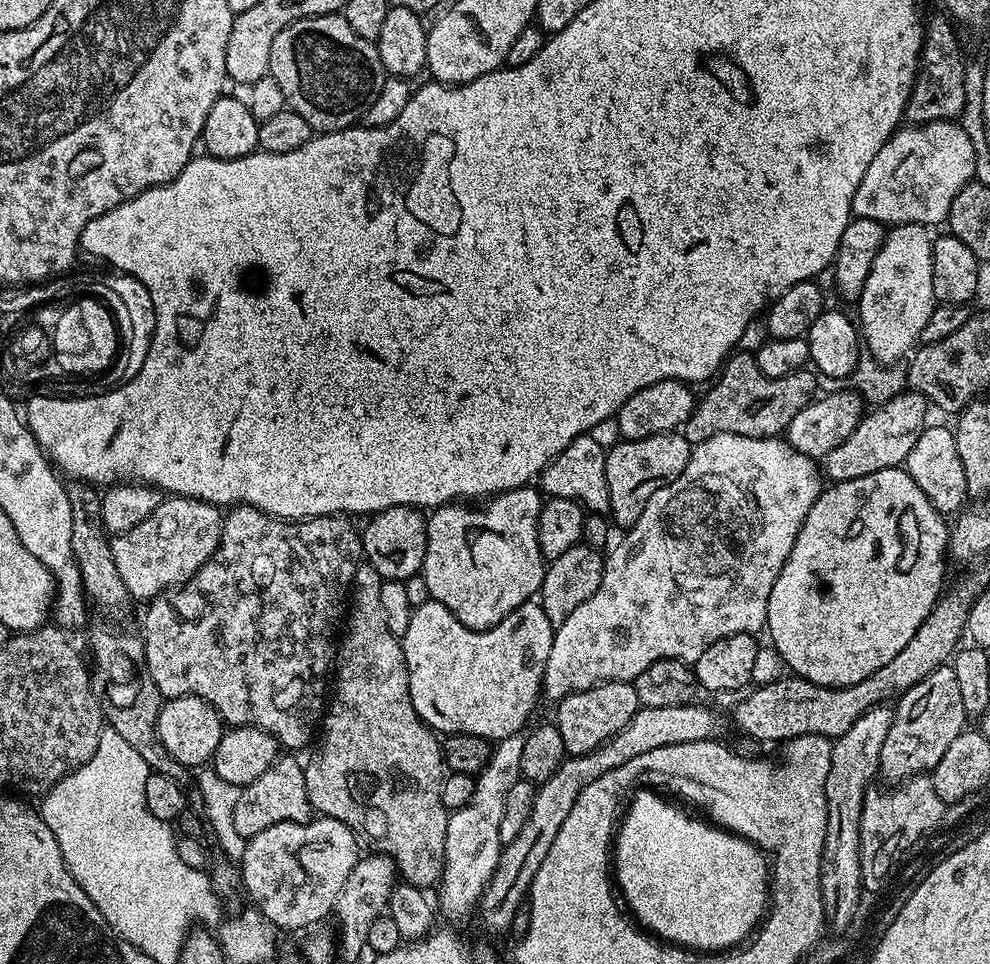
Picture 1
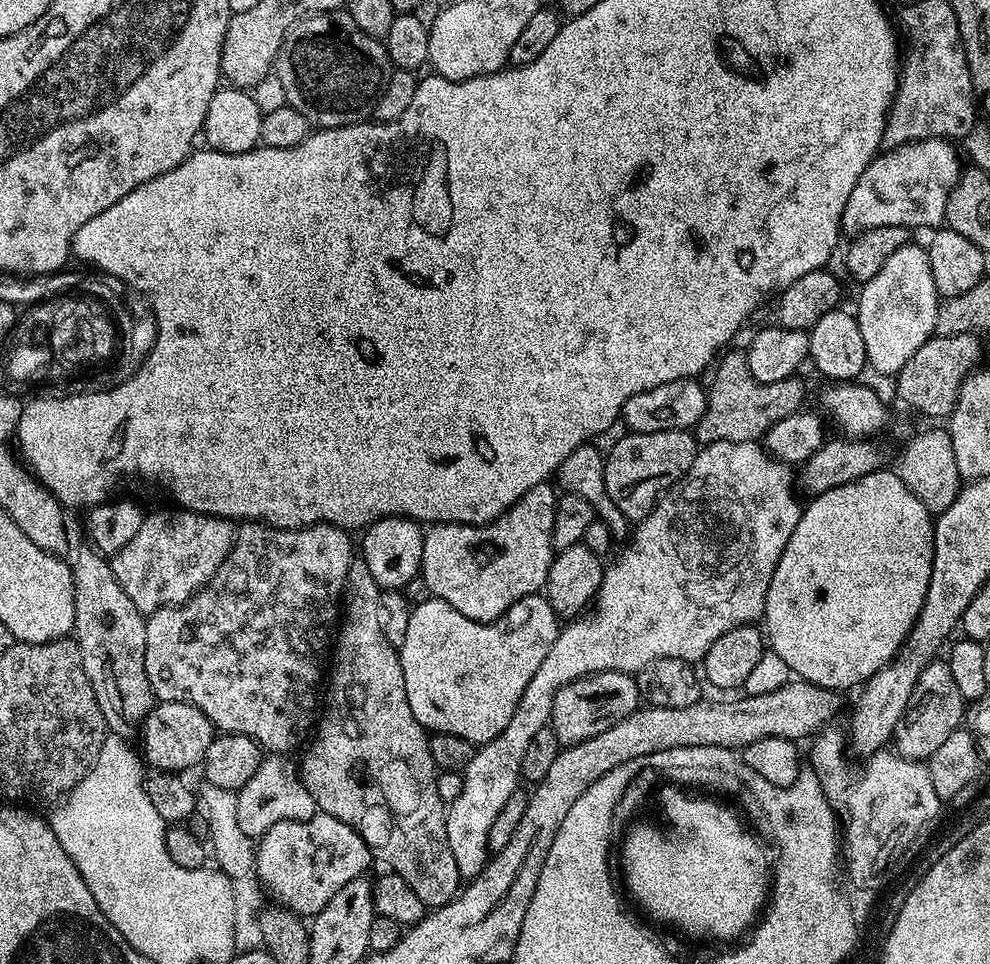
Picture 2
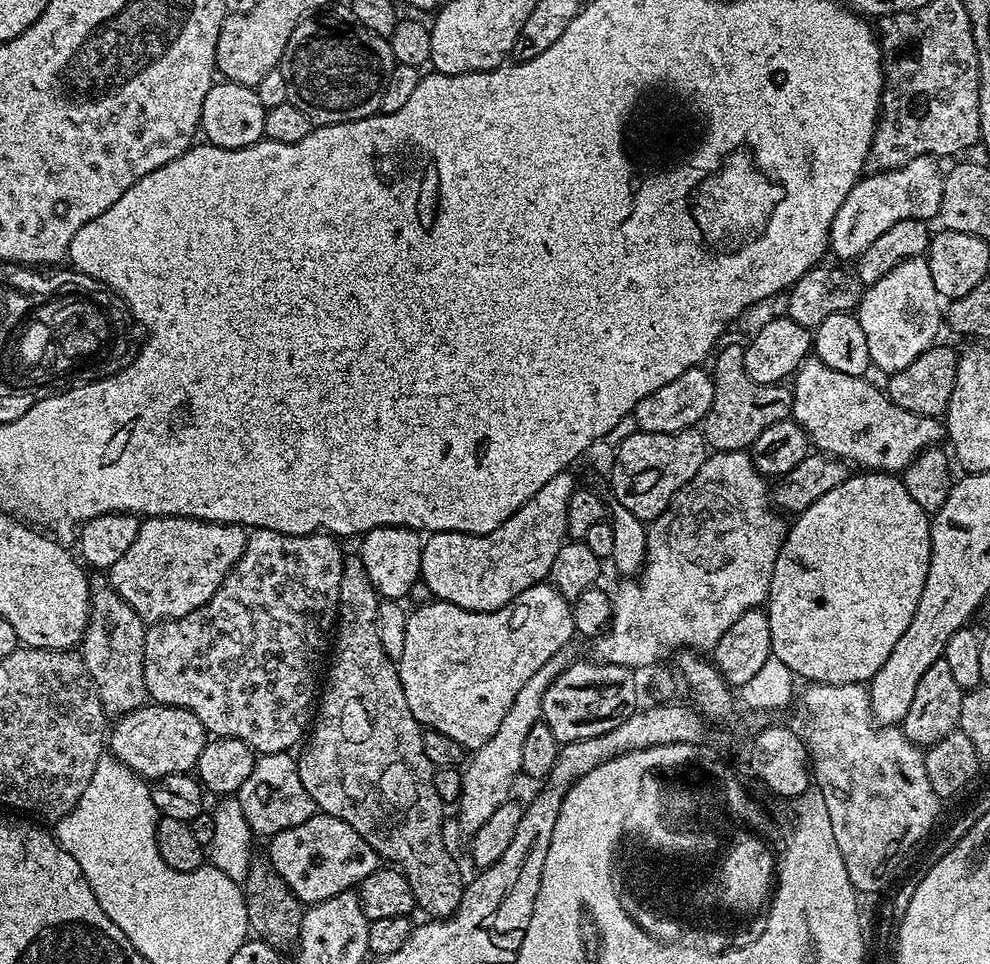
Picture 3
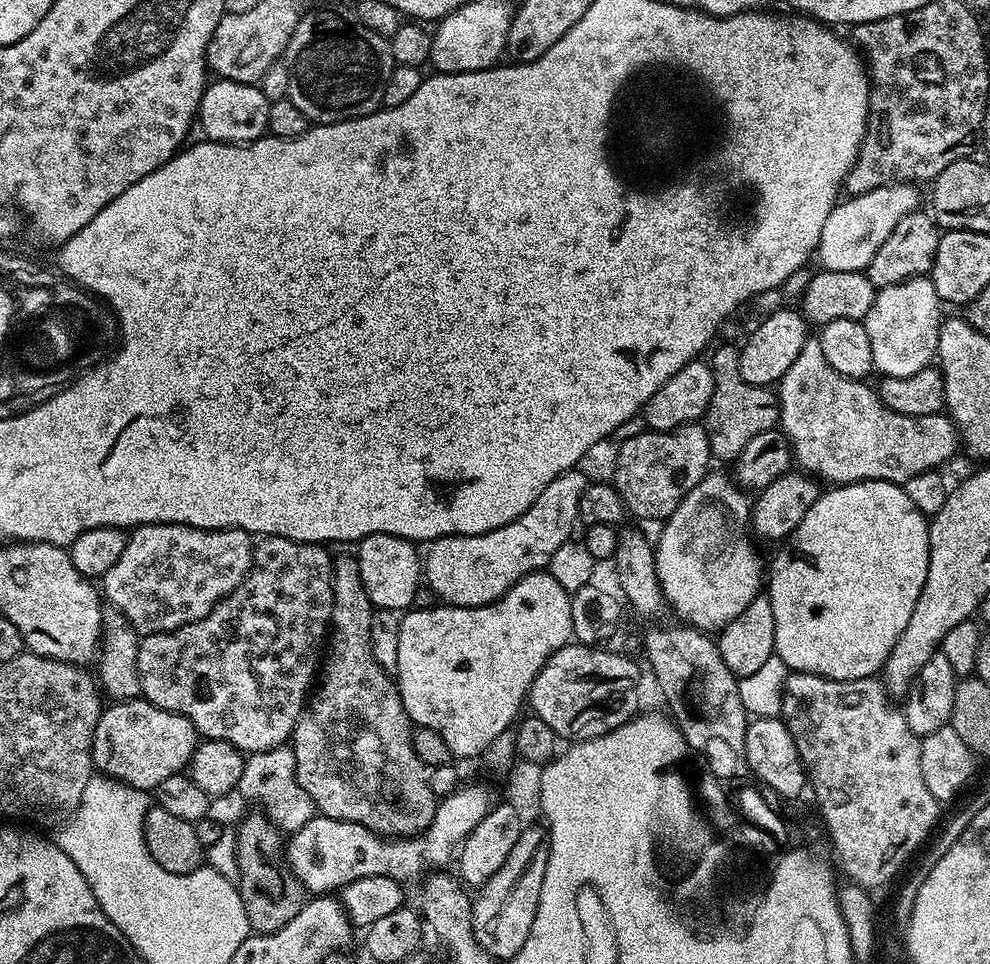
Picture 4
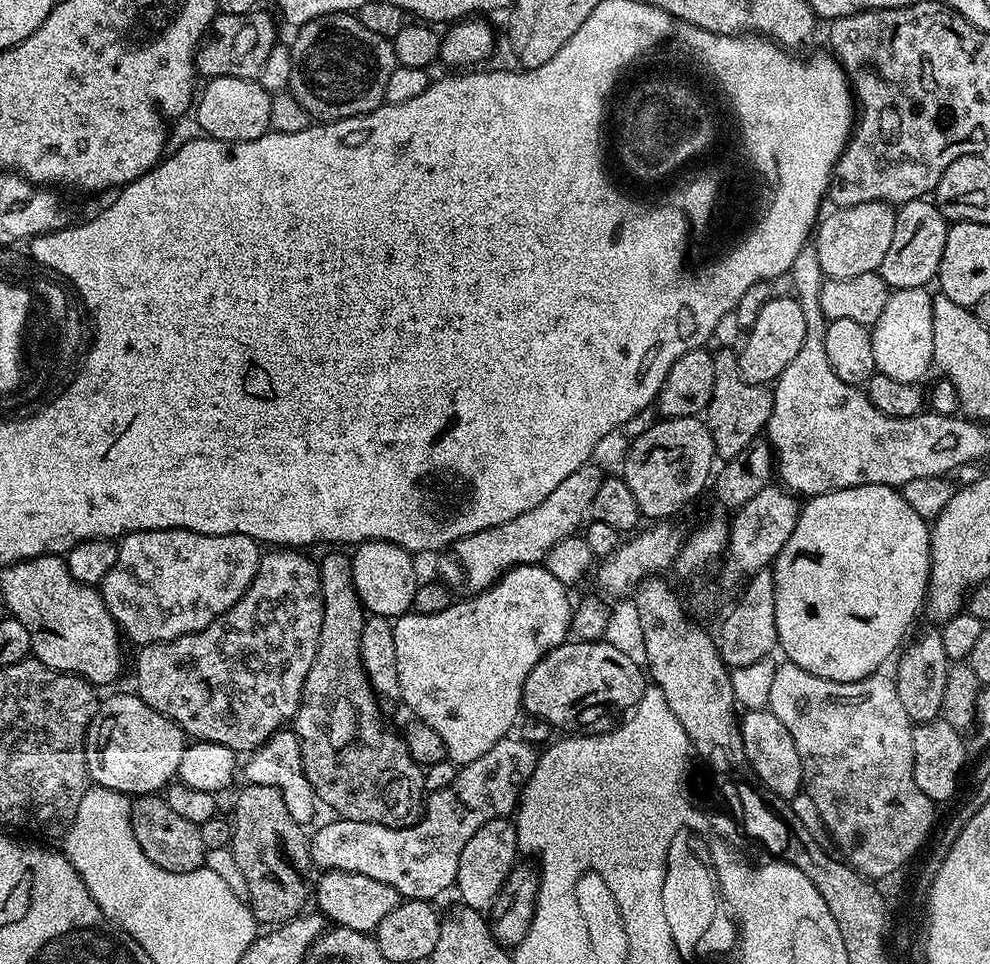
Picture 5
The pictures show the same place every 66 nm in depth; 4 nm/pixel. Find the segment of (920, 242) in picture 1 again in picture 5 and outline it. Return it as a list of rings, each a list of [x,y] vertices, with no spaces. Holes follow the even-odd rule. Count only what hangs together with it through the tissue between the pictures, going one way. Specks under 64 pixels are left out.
[[[927,287],[897,288],[891,293],[886,302],[886,310],[878,318],[878,322],[871,325],[872,345],[874,346],[874,362],[877,372],[886,374],[886,378],[894,378],[898,382],[920,384],[928,368],[933,367],[934,354],[934,310],[932,309],[933,293]]]

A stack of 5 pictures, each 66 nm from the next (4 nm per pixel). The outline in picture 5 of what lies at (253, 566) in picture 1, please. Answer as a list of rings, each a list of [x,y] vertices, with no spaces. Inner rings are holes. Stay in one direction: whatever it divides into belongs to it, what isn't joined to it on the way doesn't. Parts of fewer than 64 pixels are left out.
[[[283,546],[277,547],[275,550],[268,550],[263,553],[260,557],[260,565],[258,570],[254,574],[254,582],[250,582],[248,589],[242,594],[242,598],[238,602],[234,602],[234,606],[230,606],[230,610],[223,612],[218,618],[214,618],[214,622],[210,622],[210,626],[206,626],[202,630],[198,630],[194,634],[186,634],[185,636],[179,636],[173,640],[167,640],[161,644],[146,644],[139,649],[140,652],[136,656],[136,688],[134,687],[135,695],[142,698],[142,702],[146,702],[146,706],[150,706],[154,710],[158,710],[158,714],[162,714],[166,718],[170,718],[185,732],[193,741],[205,740],[206,742],[218,742],[222,746],[230,746],[238,754],[251,754],[256,749],[261,748],[263,744],[274,735],[275,732],[281,731],[285,727],[284,724],[293,719],[300,705],[300,695],[304,689],[304,683],[306,682],[306,674],[310,674],[310,666],[314,666],[314,658],[318,654],[318,642],[320,641],[320,635],[322,634],[322,618],[324,617],[324,599],[322,598],[322,586],[320,585],[320,566],[315,559],[311,560],[310,557],[304,556],[303,551],[293,550],[291,548],[285,548]]]

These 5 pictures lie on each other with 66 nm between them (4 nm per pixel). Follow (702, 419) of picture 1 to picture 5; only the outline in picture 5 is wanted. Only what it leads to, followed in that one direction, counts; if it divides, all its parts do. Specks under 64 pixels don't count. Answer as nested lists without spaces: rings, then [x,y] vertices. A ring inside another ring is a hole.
[[[728,348],[715,349],[712,352],[712,361],[714,362],[714,394],[706,409],[706,423],[716,447],[717,457],[725,461],[742,454],[742,450],[746,450],[746,446],[750,446],[750,442],[767,429],[772,409],[772,393],[765,385],[751,384],[740,377],[740,361],[733,349],[732,352]]]

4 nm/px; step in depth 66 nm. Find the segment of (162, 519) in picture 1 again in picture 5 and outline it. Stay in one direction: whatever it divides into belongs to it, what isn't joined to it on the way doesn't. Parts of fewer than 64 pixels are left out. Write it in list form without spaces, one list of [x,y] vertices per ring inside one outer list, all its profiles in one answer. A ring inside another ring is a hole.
[[[185,528],[129,532],[119,541],[118,562],[114,562],[98,591],[115,618],[117,629],[127,639],[129,636],[136,646],[161,644],[179,636],[194,634],[230,610],[230,606],[242,598],[250,582],[254,582],[261,555],[261,545],[242,534],[207,536]]]

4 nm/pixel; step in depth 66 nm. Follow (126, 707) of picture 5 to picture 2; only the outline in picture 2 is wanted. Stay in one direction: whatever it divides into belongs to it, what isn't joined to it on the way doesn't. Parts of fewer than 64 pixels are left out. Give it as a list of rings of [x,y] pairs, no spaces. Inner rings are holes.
[[[160,702],[157,703],[155,708],[150,710],[150,714],[145,718],[144,723],[142,725],[142,736],[144,732],[144,752],[142,748],[142,756],[145,761],[153,769],[159,770],[161,772],[175,772],[177,774],[187,773],[187,768],[192,768],[195,766],[203,765],[204,755],[206,754],[206,750],[210,746],[210,742],[212,741],[214,735],[214,729],[212,727],[212,723],[210,722],[210,718],[206,718],[206,714],[202,714],[202,710],[198,710],[198,706],[194,706],[193,704],[187,704],[186,702]]]

